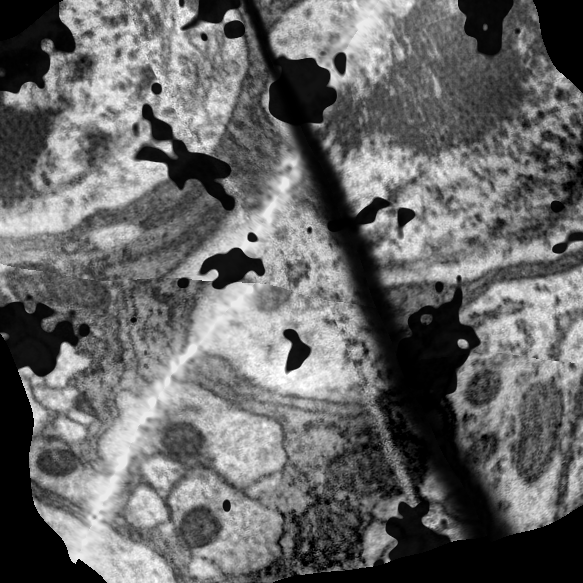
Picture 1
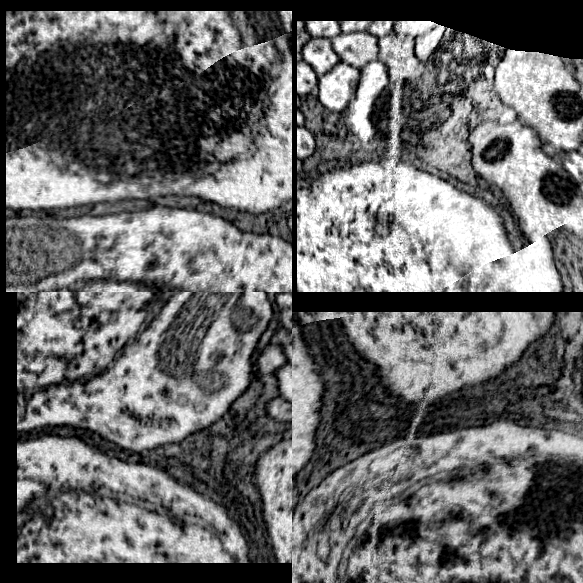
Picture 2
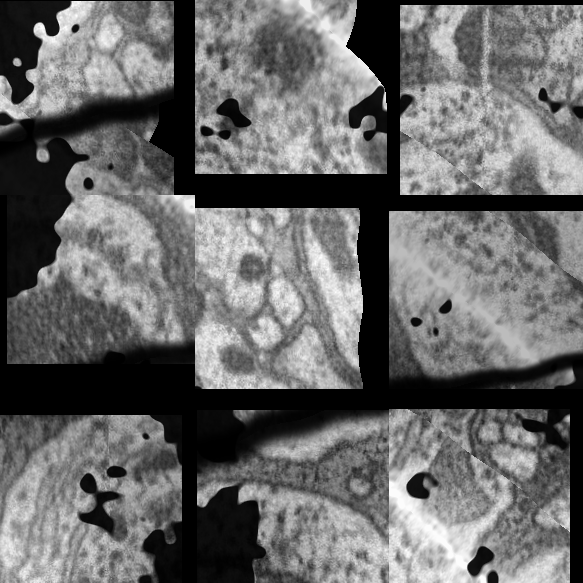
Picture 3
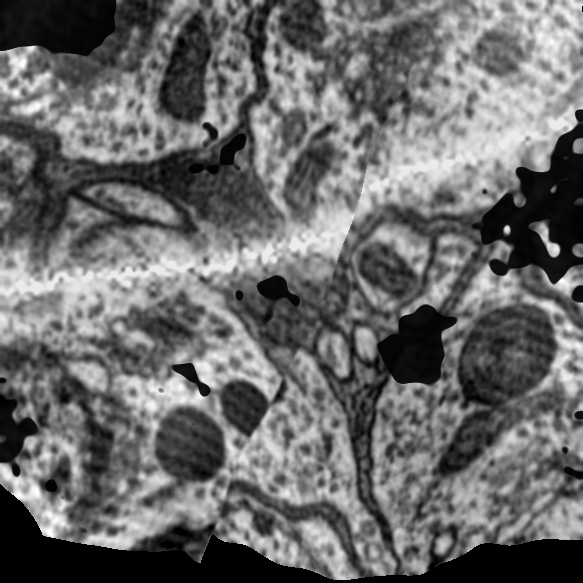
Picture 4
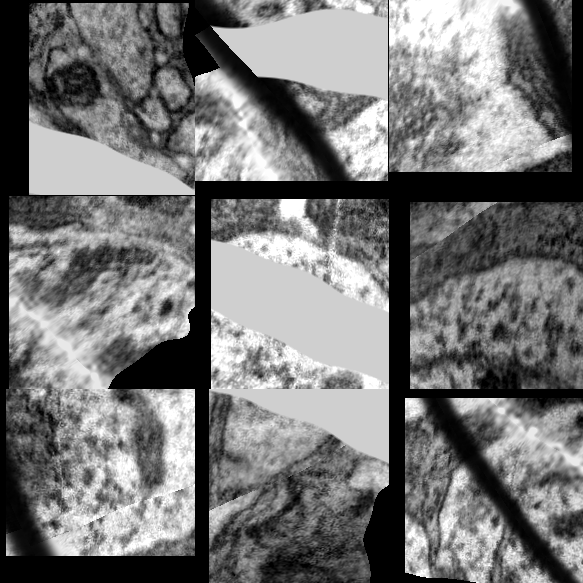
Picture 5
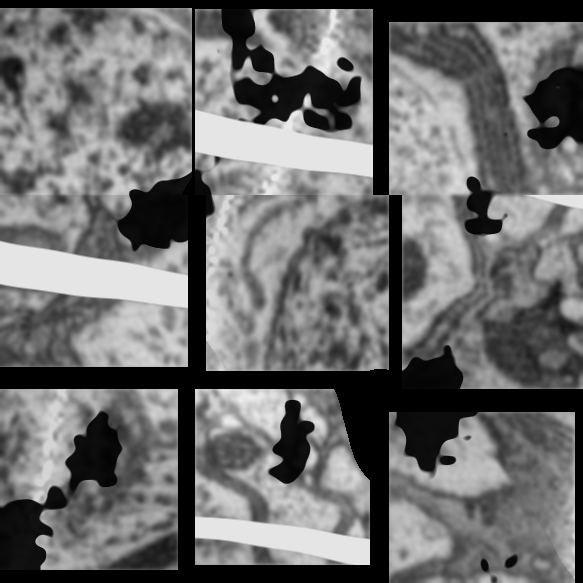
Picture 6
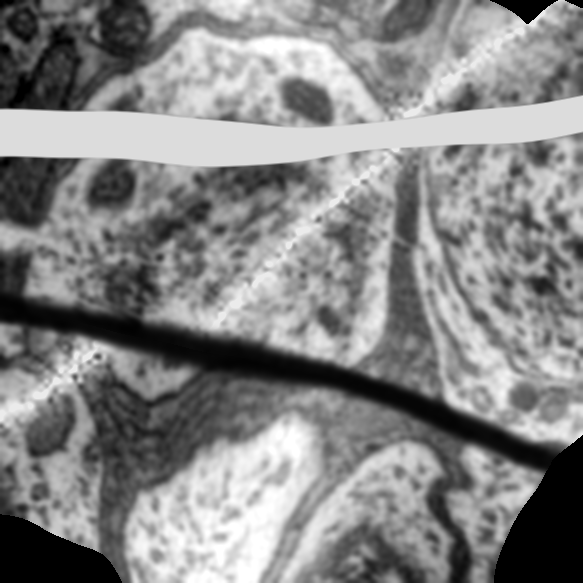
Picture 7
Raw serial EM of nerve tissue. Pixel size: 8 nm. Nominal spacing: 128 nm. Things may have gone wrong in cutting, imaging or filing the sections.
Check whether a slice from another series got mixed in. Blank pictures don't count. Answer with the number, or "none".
4

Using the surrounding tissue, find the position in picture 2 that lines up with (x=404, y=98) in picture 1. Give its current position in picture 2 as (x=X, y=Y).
(x=185, y=96)

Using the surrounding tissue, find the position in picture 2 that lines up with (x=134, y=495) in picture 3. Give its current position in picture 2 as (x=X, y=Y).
(x=406, y=510)

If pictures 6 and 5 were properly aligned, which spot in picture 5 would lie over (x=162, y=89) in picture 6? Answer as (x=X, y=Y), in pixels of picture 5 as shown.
(x=155, y=318)

